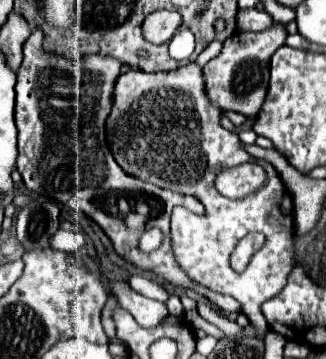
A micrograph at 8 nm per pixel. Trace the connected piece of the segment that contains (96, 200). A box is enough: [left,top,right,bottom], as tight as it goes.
[16,25,240,313]

